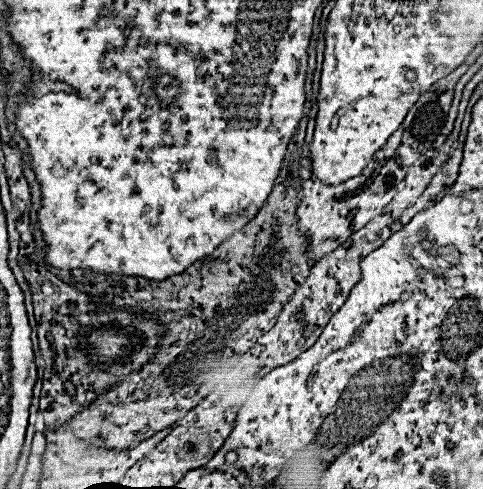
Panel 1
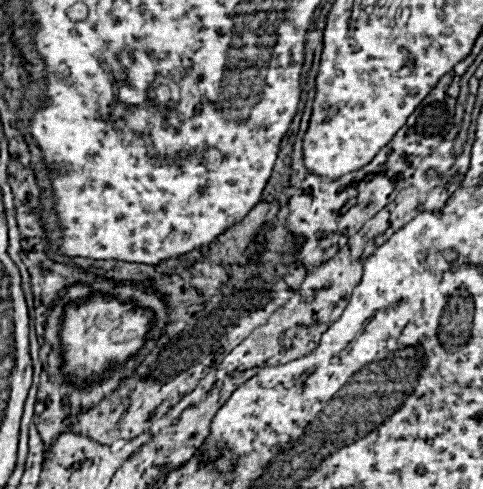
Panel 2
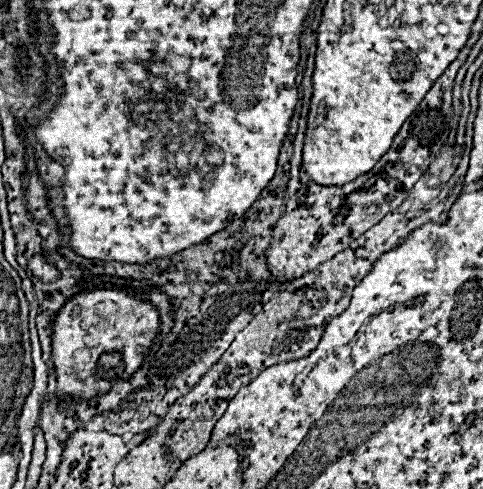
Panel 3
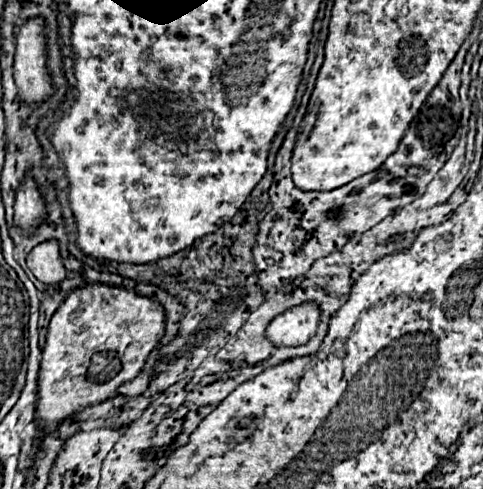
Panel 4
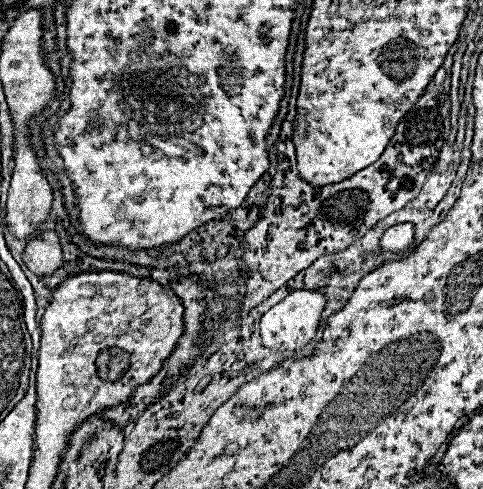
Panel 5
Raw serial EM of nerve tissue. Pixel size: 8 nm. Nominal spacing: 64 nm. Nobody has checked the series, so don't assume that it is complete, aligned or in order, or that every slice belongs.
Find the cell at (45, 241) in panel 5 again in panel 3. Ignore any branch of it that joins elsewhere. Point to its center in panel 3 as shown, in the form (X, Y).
(43, 270)

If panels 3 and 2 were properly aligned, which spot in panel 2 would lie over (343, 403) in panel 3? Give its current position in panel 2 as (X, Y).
(342, 399)

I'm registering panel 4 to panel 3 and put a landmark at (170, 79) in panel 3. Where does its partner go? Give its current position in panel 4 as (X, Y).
(167, 84)

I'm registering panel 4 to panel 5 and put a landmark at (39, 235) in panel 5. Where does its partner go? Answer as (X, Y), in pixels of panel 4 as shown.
(44, 239)

